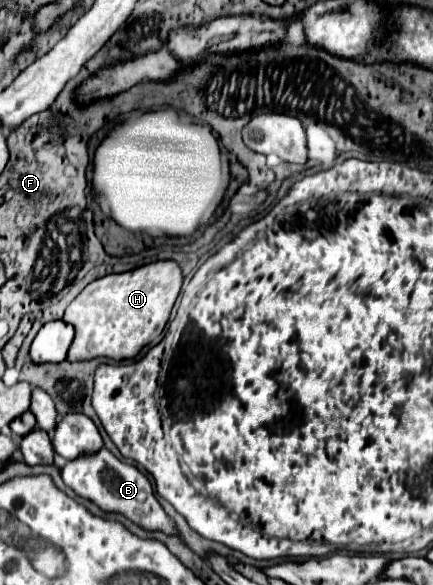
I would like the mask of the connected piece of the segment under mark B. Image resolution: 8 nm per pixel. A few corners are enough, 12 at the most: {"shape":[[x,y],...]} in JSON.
{"shape":[[102,448],[66,462],[62,480],[104,512],[178,536],[136,466]]}

